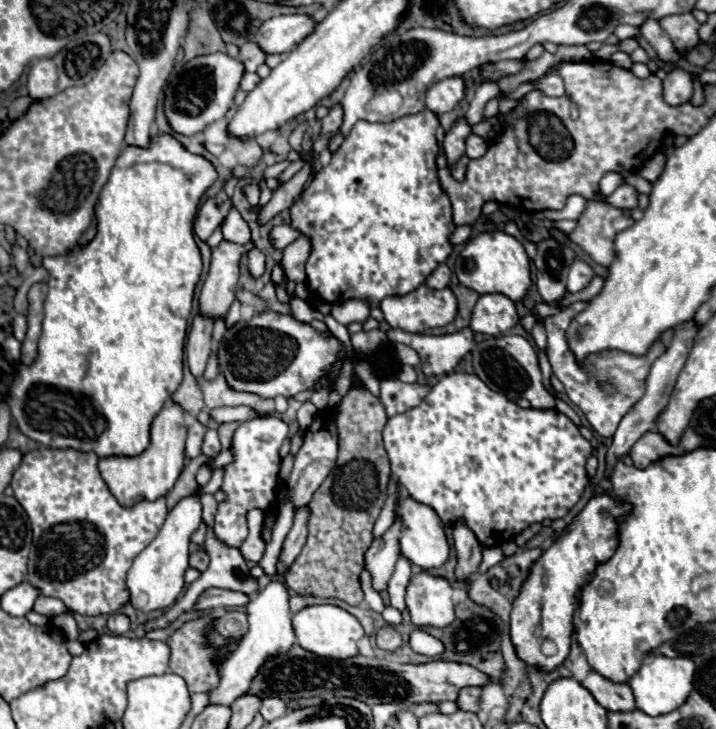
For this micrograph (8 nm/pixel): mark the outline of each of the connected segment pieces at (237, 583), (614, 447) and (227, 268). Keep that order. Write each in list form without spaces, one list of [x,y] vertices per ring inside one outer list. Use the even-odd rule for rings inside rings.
[[[202,495],[200,503],[202,503],[202,521],[204,521],[206,527],[208,527],[208,533],[206,533],[206,545],[204,545],[204,547],[206,547],[206,553],[210,555],[210,565],[208,565],[208,569],[200,575],[200,579],[196,579],[196,581],[188,587],[188,591],[184,593],[184,597],[178,599],[168,611],[164,611],[162,615],[158,615],[158,617],[154,617],[154,619],[148,619],[146,623],[142,623],[142,625],[140,625],[142,631],[154,631],[154,629],[164,629],[164,627],[168,627],[172,621],[176,621],[176,619],[180,617],[180,613],[188,611],[188,609],[196,603],[196,599],[200,597],[200,593],[202,593],[204,589],[210,589],[210,587],[220,587],[220,589],[240,591],[240,593],[246,593],[248,597],[252,597],[252,595],[258,593],[258,581],[250,575],[248,565],[246,565],[244,557],[240,555],[240,551],[234,549],[234,547],[226,547],[224,543],[216,541],[216,537],[214,537],[214,533],[212,533],[212,521],[214,521],[214,515],[216,515],[218,501],[216,501],[212,495]]]
[[[692,321],[680,325],[678,331],[676,331],[676,335],[674,335],[672,345],[664,351],[664,355],[660,355],[660,357],[652,363],[650,373],[648,373],[648,381],[646,381],[646,393],[644,393],[644,397],[622,417],[622,421],[620,421],[620,425],[618,425],[614,437],[612,437],[612,445],[610,445],[608,451],[606,451],[606,477],[612,475],[612,469],[614,469],[616,461],[618,461],[624,453],[628,453],[628,449],[630,449],[648,429],[656,429],[656,423],[658,423],[660,415],[664,413],[664,409],[666,409],[666,405],[668,405],[668,399],[670,399],[670,393],[672,393],[672,389],[674,389],[674,385],[676,385],[676,377],[678,377],[678,373],[680,373],[682,367],[684,367],[684,361],[686,361],[686,357],[688,357],[688,349],[692,347],[692,341],[694,341],[696,331],[698,331],[698,329],[696,329],[696,325],[692,325]]]
[[[222,239],[212,249],[210,271],[200,293],[200,309],[204,309],[204,313],[212,313],[216,319],[228,313],[238,289],[242,255],[250,251],[250,247],[250,243],[238,245]]]

